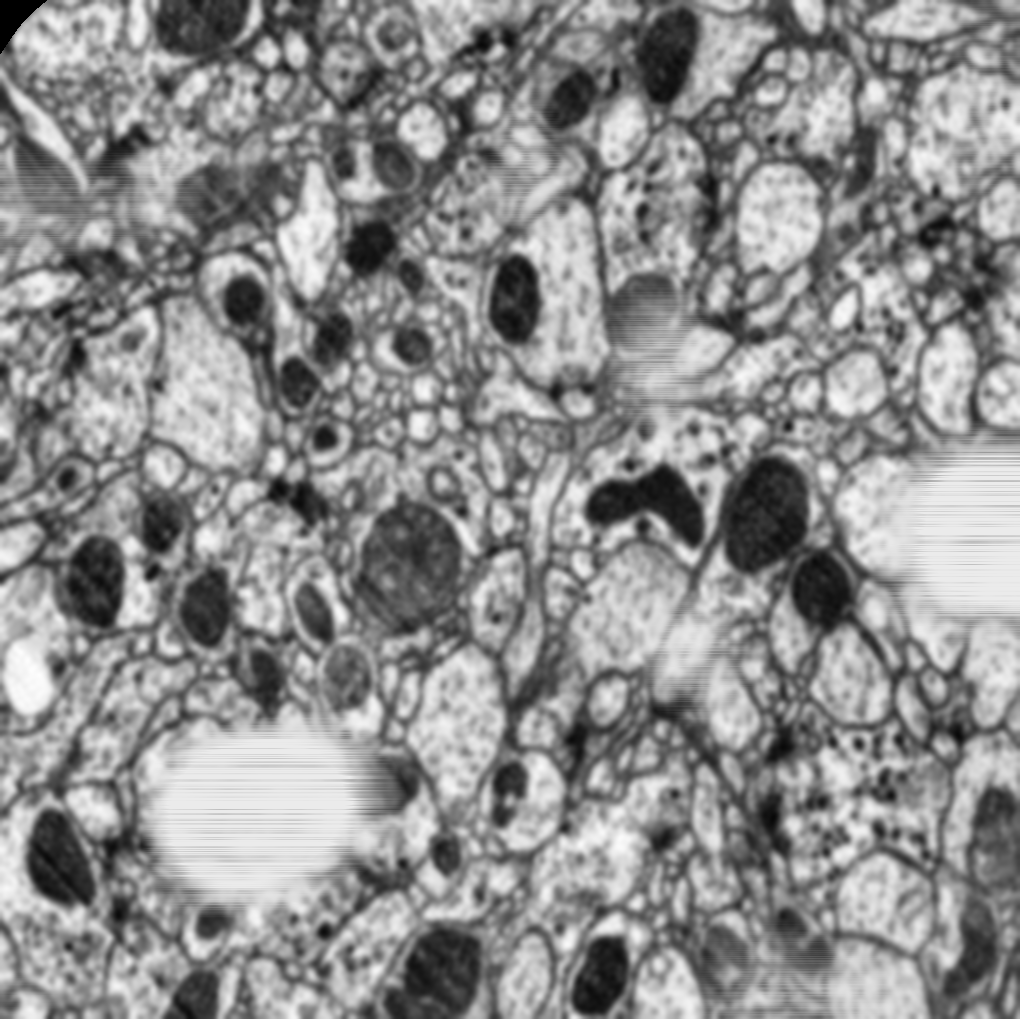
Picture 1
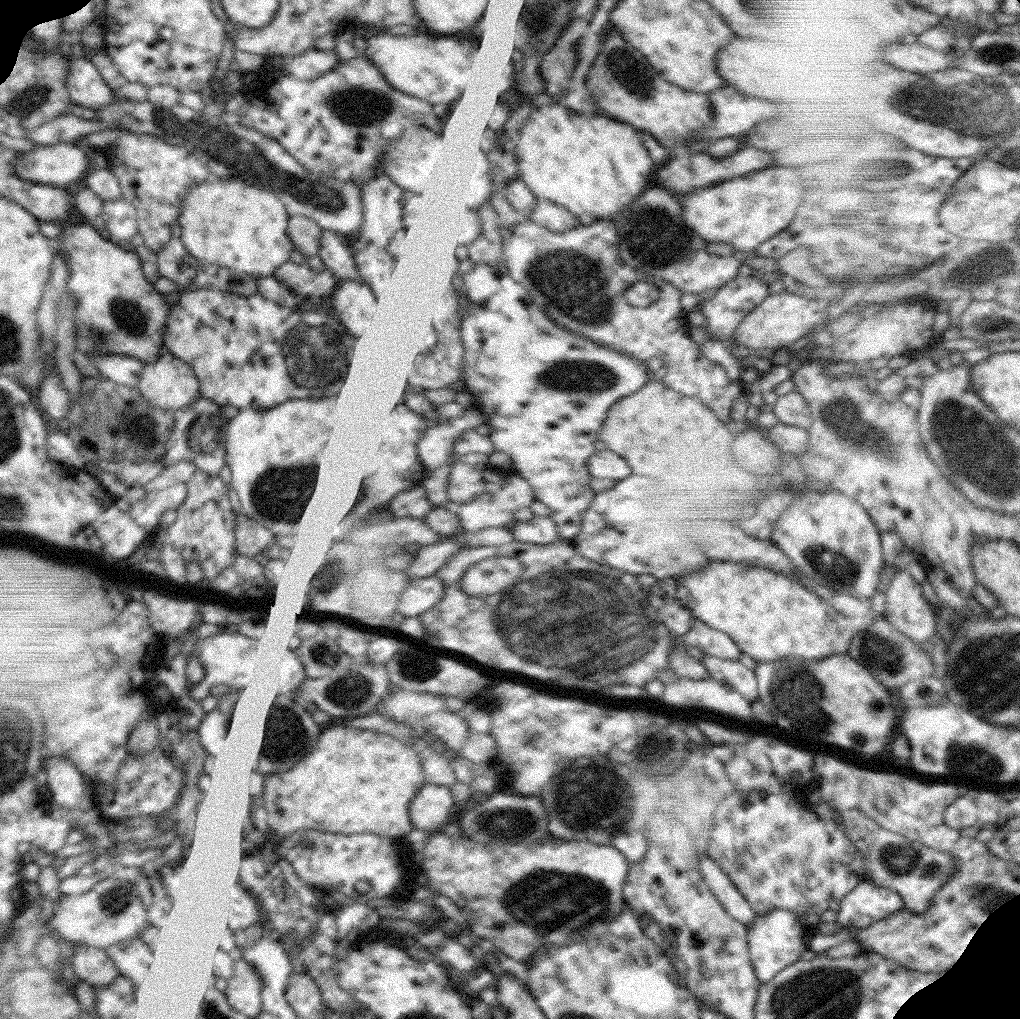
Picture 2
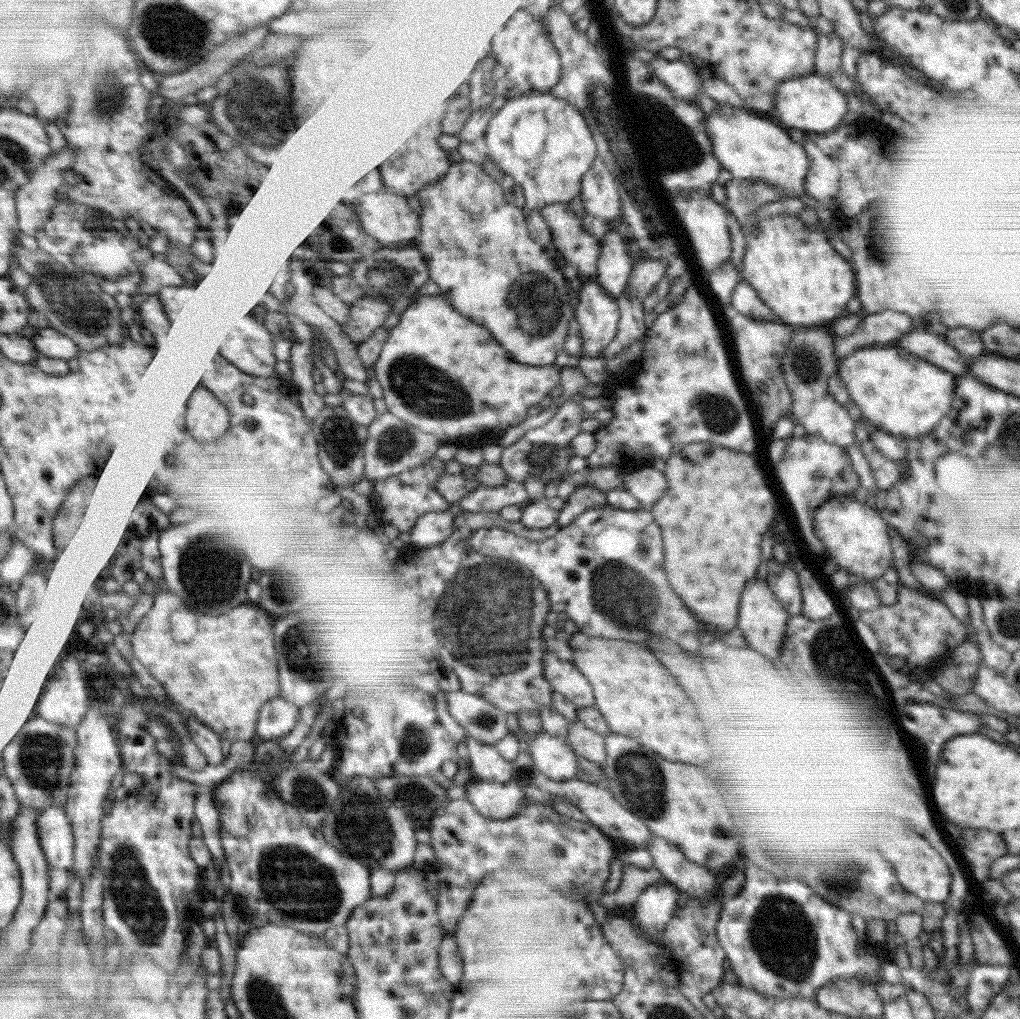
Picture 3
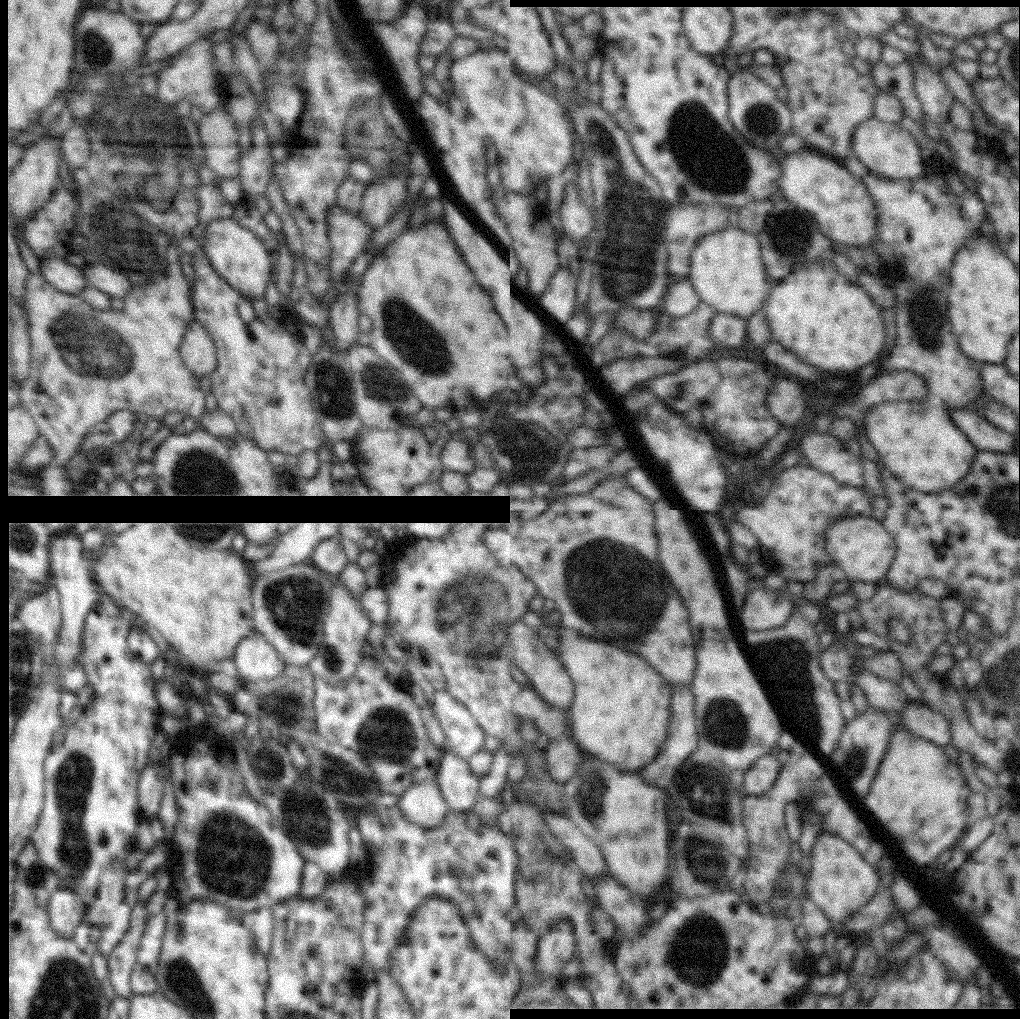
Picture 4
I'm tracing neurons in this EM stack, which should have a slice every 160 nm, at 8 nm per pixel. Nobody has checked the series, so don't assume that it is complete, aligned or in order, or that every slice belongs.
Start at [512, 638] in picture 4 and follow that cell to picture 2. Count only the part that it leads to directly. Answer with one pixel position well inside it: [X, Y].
[709, 640]

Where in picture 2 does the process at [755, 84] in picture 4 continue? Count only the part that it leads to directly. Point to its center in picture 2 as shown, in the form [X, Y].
[310, 64]

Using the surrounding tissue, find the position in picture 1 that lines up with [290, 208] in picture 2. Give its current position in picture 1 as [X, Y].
[792, 277]

